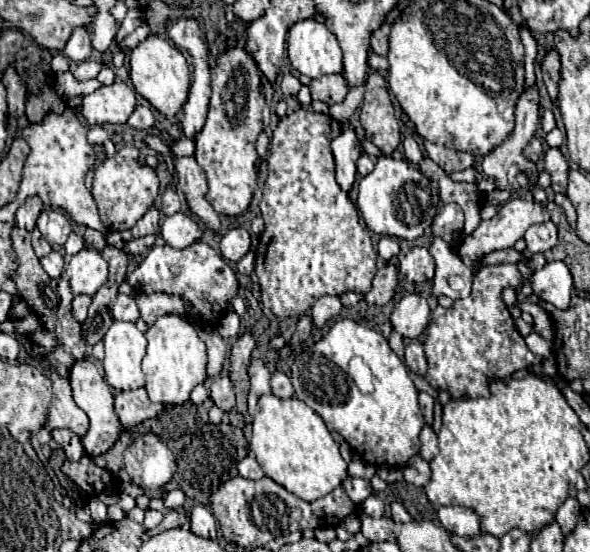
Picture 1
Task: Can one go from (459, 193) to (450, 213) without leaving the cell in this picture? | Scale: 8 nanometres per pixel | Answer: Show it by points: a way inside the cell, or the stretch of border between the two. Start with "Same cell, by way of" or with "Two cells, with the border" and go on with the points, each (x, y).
Two cells, with the border (441, 204), (455, 202), (455, 204), (458, 204), (463, 209), (465, 217), (463, 235)

